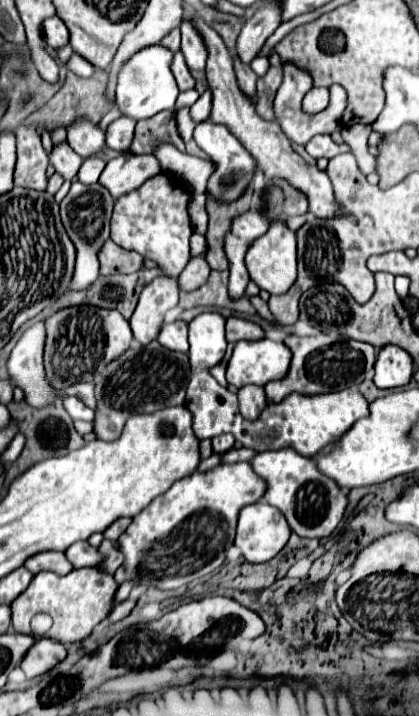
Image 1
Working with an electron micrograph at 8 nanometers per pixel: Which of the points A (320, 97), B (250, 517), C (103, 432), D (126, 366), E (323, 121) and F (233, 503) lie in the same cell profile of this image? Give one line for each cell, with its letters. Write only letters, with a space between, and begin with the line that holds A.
A
B
C D
E
F

